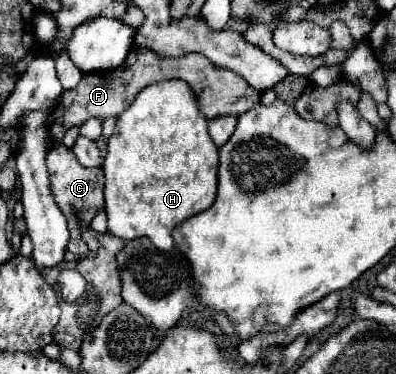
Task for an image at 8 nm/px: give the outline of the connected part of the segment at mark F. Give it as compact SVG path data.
M134 47L128 53L126 61L120 67L116 67L114 71L84 75L74 89L68 89L68 91L62 93L60 103L48 115L48 129L52 133L54 143L60 143L66 129L70 129L74 125L82 125L90 117L104 117L104 119L106 117L118 117L136 99L136 95L144 87L148 87L152 83L158 83L158 81L164 81L164 79L184 79L194 89L194 93L200 101L200 111L208 119L214 119L214 117L220 117L220 115L238 117L238 115L246 113L248 109L252 109L254 105L260 103L260 91L250 87L234 71L216 67L214 63L210 63L200 53L188 53L180 59L176 59L176 57L166 59L166 57L156 55L156 51L152 51L152 49Z

